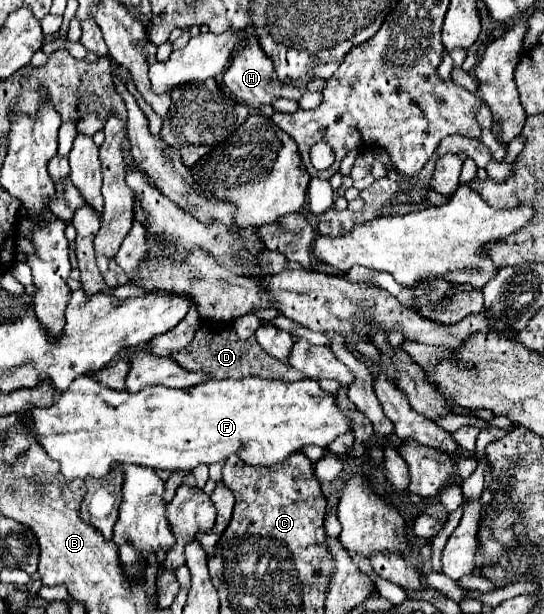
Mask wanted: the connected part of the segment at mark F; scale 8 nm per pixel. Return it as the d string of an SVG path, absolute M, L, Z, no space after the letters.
M79 376L77 380L73 380L73 384L69 386L67 392L61 392L57 402L53 402L47 408L35 408L31 412L31 422L35 424L33 428L29 428L29 436L33 440L37 440L41 444L41 448L59 462L59 470L65 476L65 480L75 480L75 478L85 478L85 476L93 476L93 478L103 478L109 470L111 464L119 464L119 462L127 462L127 464L137 464L137 466L147 466L147 468L157 468L157 470L189 470L195 468L197 464L205 462L205 464L213 464L219 460L227 460L231 454L237 454L243 462L251 464L251 466L269 466L269 464L277 464L281 460L285 460L287 456L291 456L293 452L305 448L305 446L321 446L327 448L337 436L351 432L355 428L355 422L351 418L351 410L349 408L341 408L337 402L337 396L325 392L317 380L299 380L299 382L283 382L283 380L263 380L259 376L247 376L247 378L225 378L225 380L207 380L203 384L191 386L191 388L183 388L183 390L175 390L175 388L165 388L165 386L145 386L141 392L131 394L125 390L113 390L103 386L99 380L95 380L93 376Z

